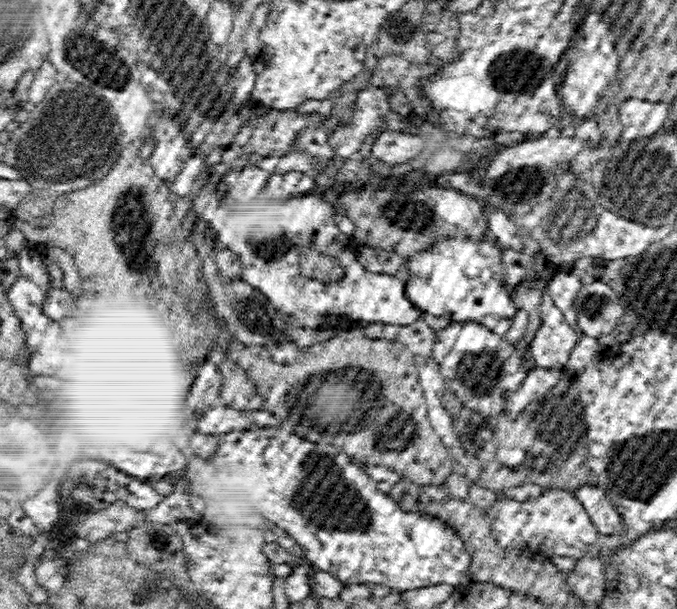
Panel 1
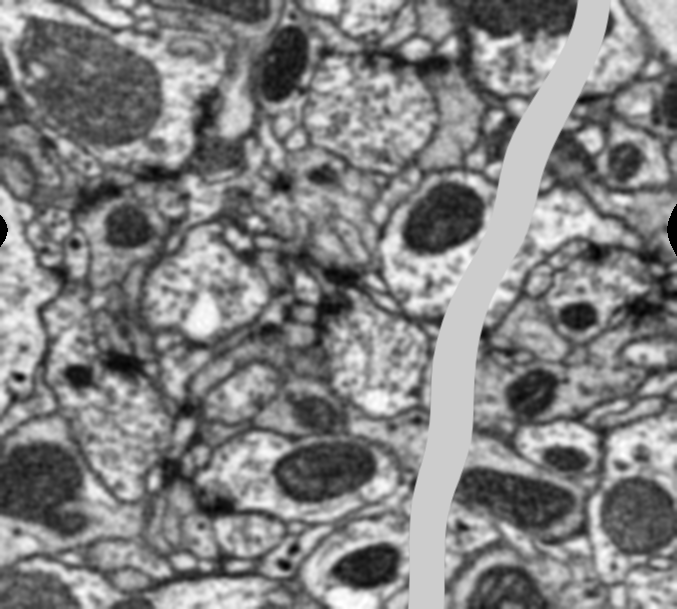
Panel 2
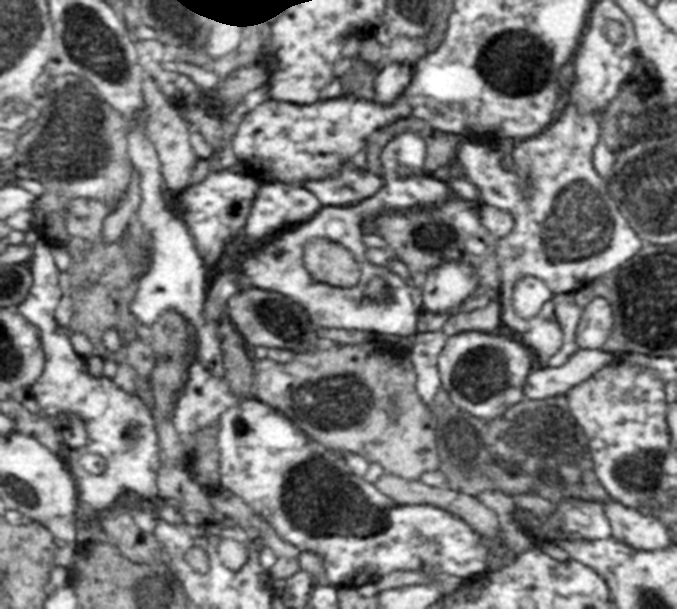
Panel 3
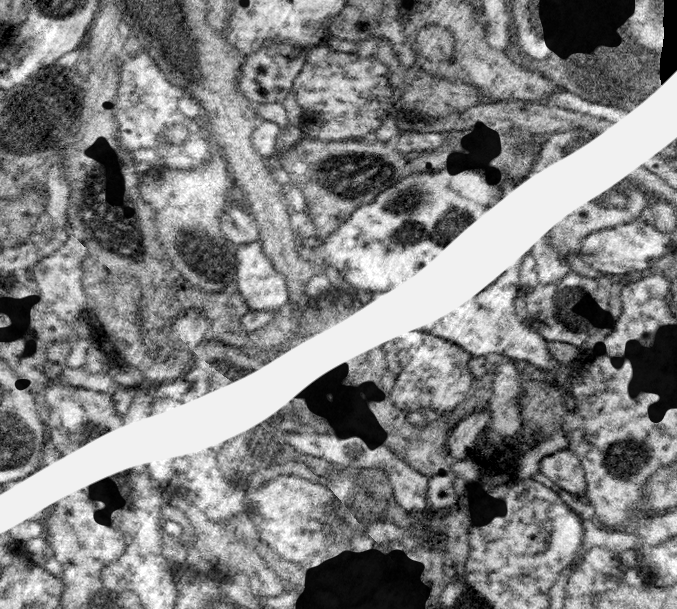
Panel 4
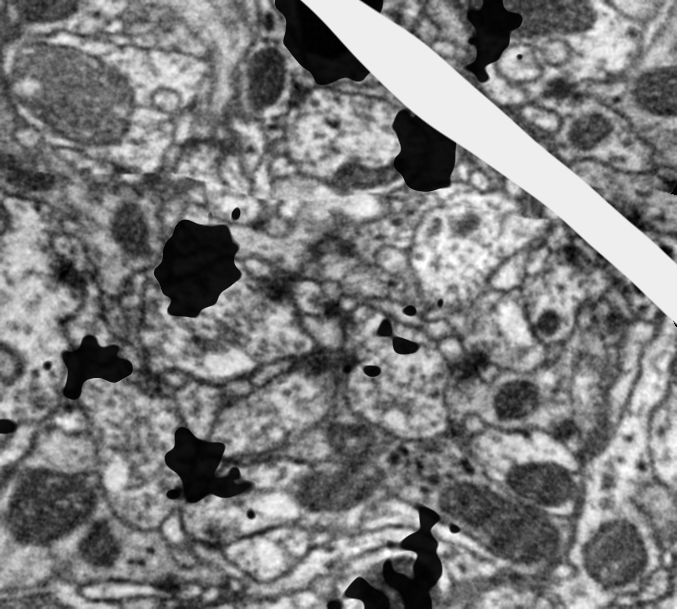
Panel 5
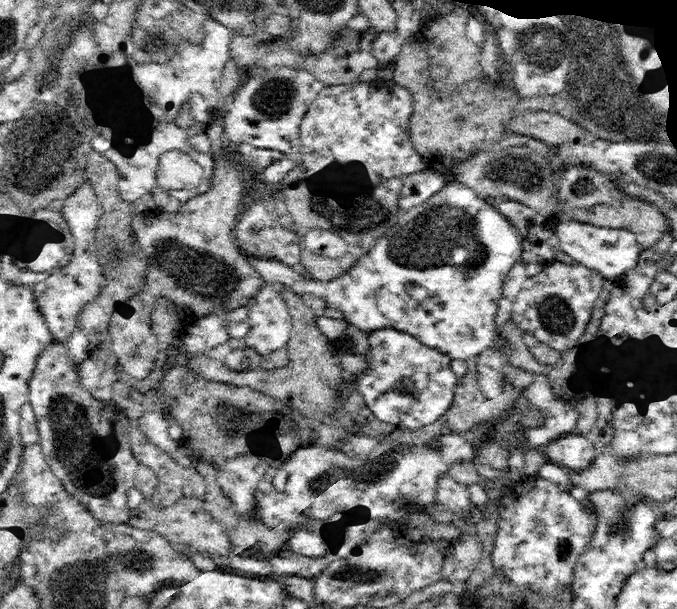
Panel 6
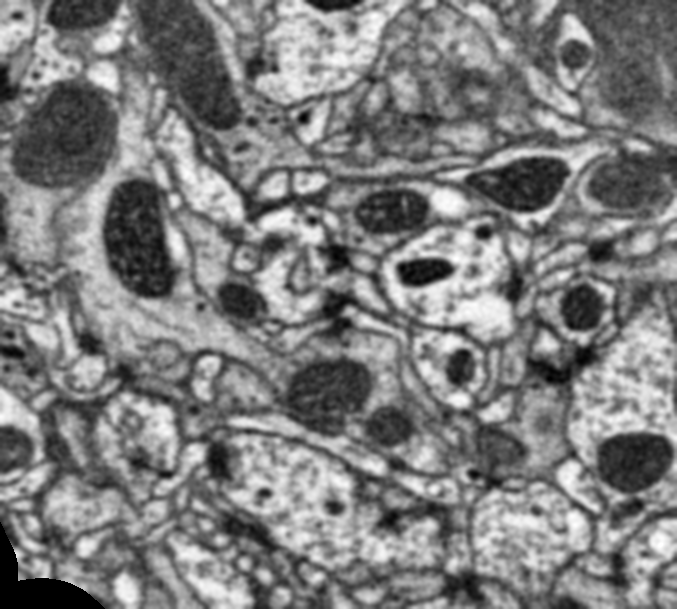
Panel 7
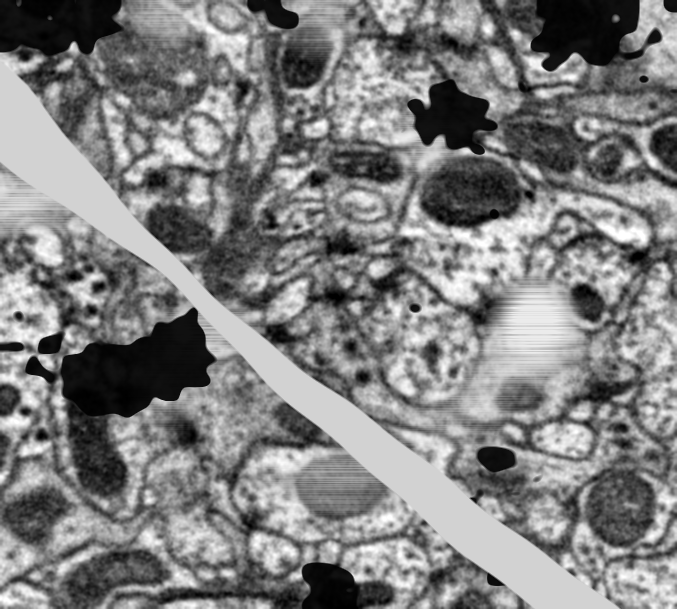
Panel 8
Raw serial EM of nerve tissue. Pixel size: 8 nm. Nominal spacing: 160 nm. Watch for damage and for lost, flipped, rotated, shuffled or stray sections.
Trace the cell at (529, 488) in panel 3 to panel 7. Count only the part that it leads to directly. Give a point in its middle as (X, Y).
(528, 446)

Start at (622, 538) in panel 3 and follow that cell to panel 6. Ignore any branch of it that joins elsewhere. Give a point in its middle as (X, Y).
(574, 452)

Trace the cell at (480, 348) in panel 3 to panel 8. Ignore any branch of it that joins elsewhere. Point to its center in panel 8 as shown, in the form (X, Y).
(426, 353)

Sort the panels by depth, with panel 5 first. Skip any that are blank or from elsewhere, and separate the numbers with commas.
5, 2, 8, 6, 4, 7, 1, 3

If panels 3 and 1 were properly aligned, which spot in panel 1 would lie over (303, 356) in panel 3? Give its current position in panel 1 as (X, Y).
(304, 360)

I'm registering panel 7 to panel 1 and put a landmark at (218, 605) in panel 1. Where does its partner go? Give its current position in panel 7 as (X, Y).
(212, 606)

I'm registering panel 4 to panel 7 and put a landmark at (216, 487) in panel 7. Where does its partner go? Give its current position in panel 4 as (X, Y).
(245, 528)

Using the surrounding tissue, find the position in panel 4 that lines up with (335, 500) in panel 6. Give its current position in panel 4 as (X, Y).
(346, 543)

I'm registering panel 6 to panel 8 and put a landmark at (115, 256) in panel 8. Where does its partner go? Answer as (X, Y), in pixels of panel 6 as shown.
(115, 254)

